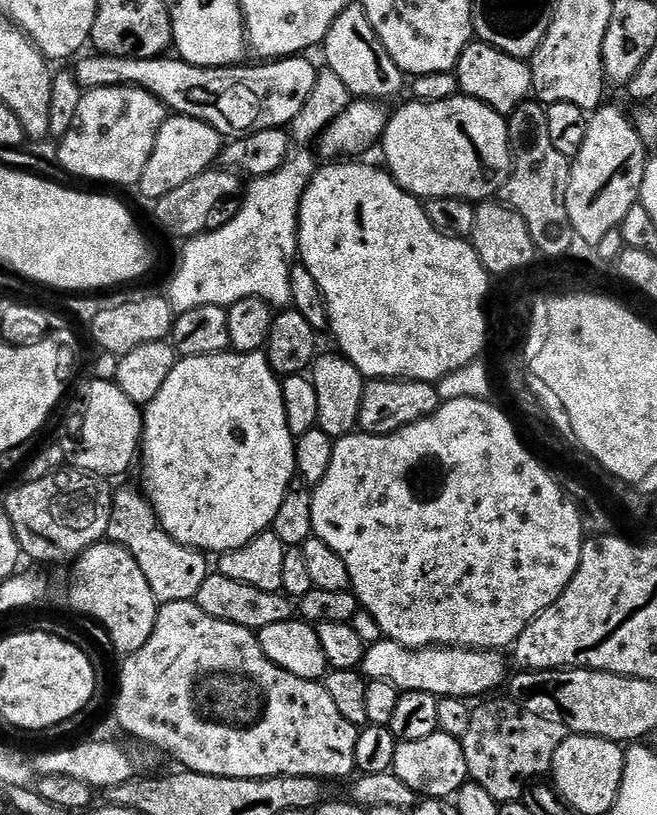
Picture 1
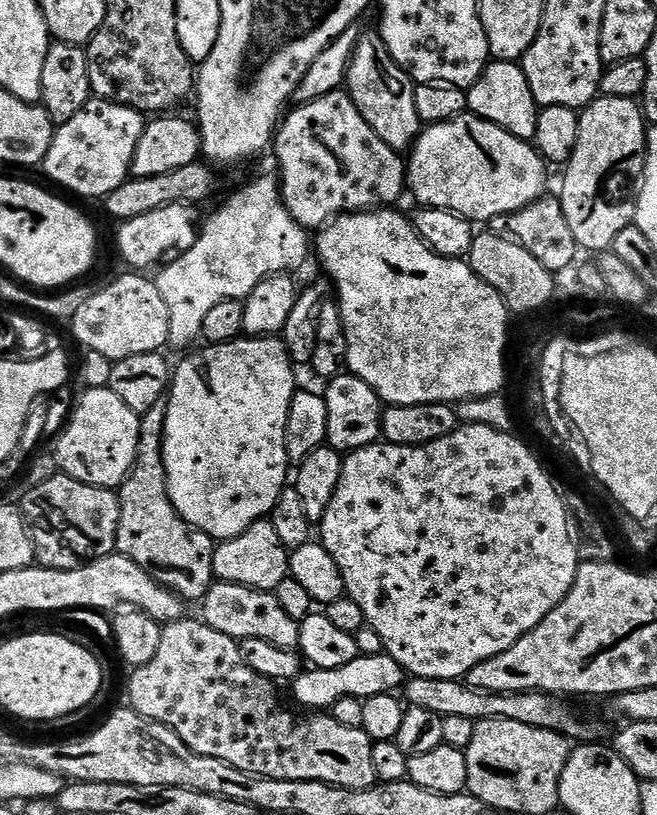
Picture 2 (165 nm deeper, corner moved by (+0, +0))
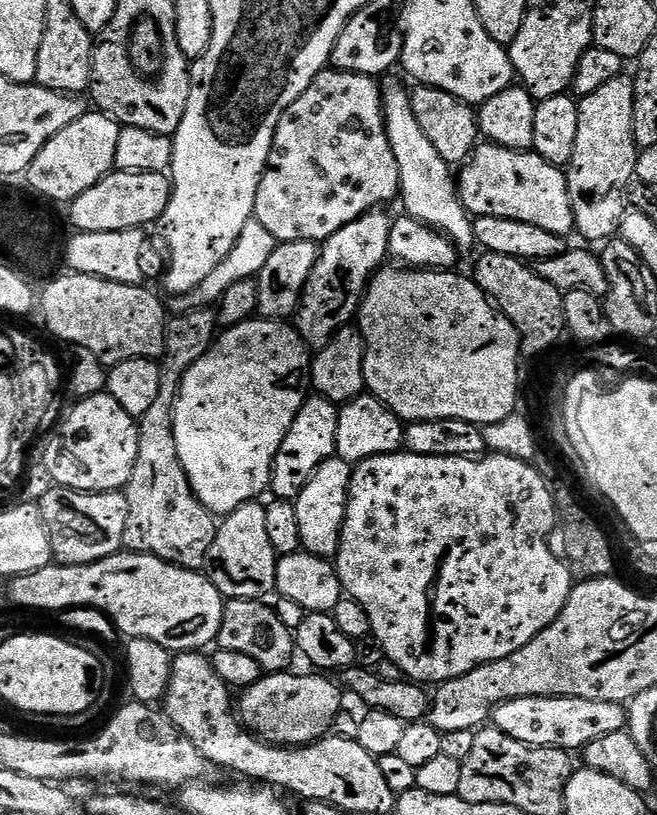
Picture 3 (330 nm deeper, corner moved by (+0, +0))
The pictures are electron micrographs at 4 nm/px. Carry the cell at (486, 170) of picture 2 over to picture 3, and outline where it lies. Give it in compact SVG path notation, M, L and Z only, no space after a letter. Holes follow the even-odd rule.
M491 142L481 143L459 169L458 189L465 210L476 218L542 226L562 237L576 226L565 169L556 168L532 150L515 152Z

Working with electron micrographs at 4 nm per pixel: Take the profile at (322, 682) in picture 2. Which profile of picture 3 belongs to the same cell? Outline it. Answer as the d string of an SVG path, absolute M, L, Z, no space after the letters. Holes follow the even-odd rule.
M292 670L261 675L254 686L239 693L241 724L259 739L277 746L303 746L325 739L333 731L336 715L342 710L342 688L327 675L312 675L316 676L295 676Z

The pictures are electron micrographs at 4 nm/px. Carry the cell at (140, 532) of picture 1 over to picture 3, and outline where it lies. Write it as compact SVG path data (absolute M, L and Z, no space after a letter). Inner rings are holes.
M196 306L191 310L193 312L184 312L167 321L164 355L159 361L158 398L154 398L150 410L138 418L138 458L126 485L130 518L126 518L124 548L198 572L207 565L218 520L198 502L186 470L182 470L178 446L174 442L172 411L176 409L176 397L180 395L180 383L186 370L207 354L217 339L218 321L211 307Z

